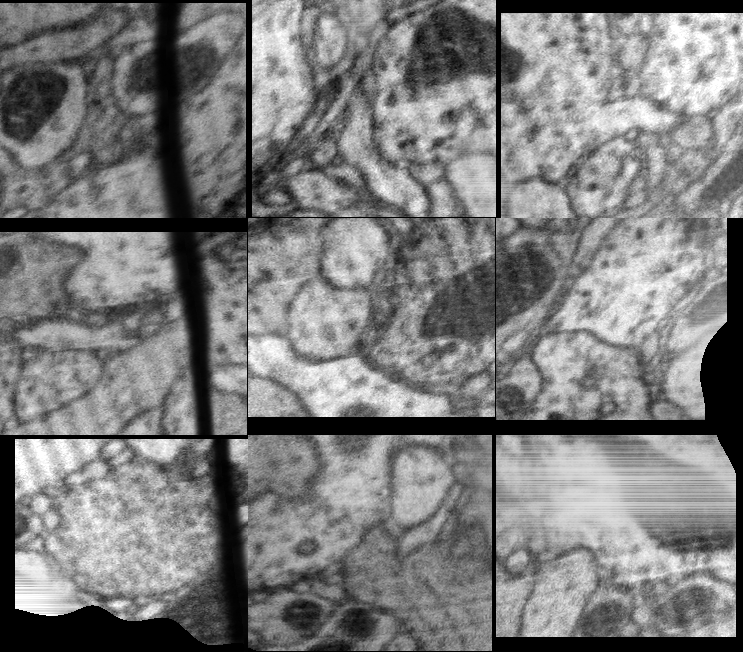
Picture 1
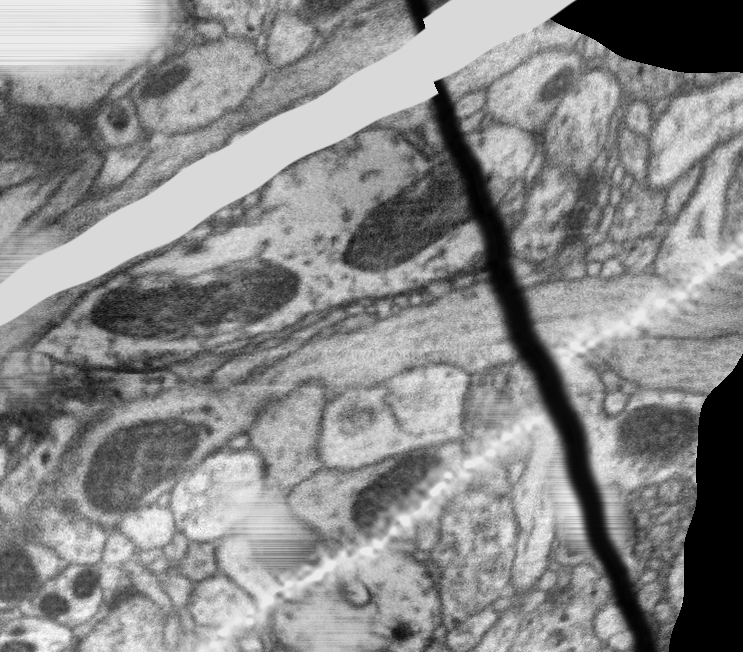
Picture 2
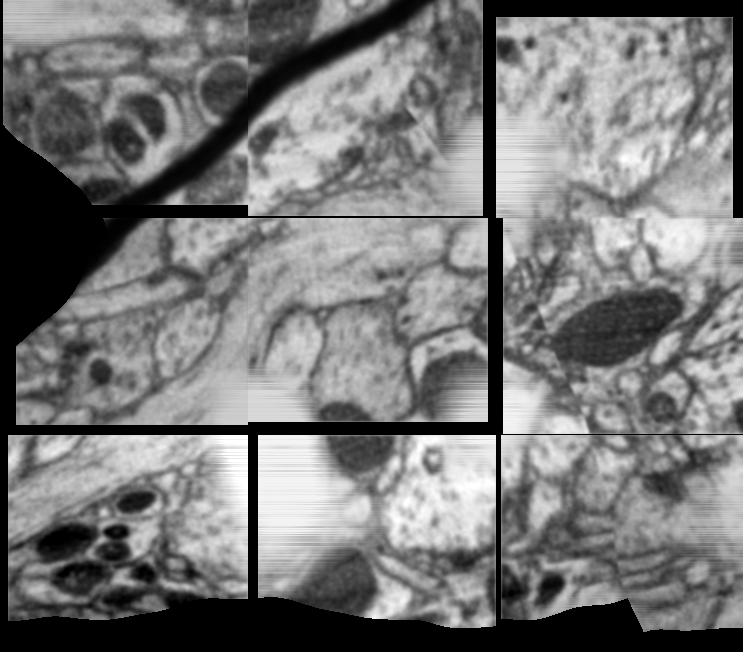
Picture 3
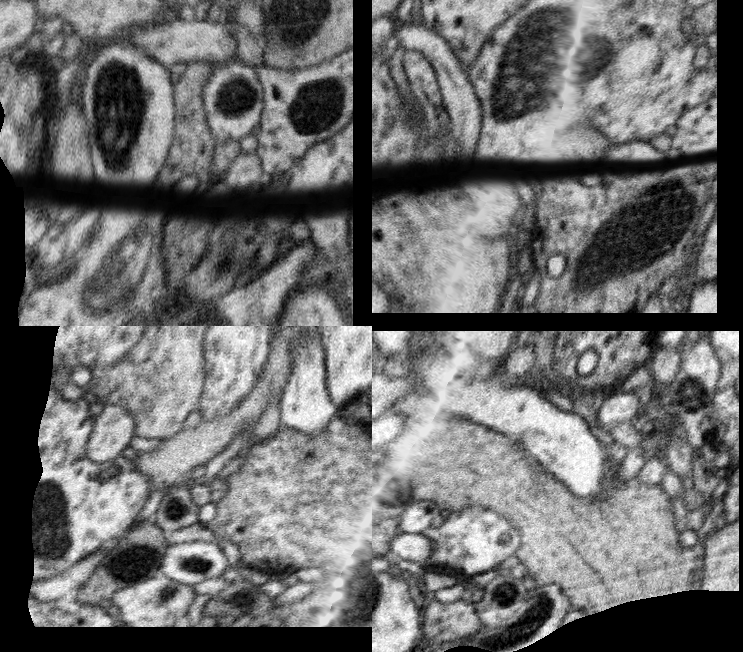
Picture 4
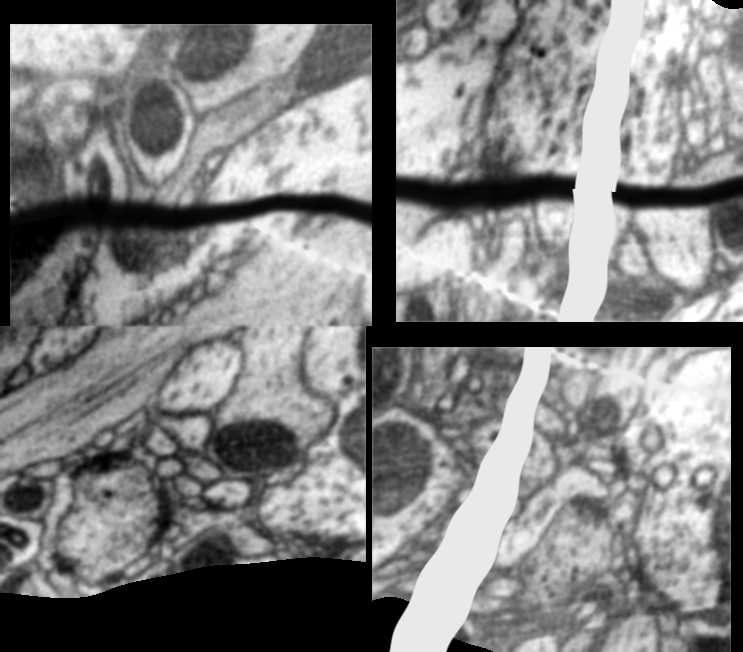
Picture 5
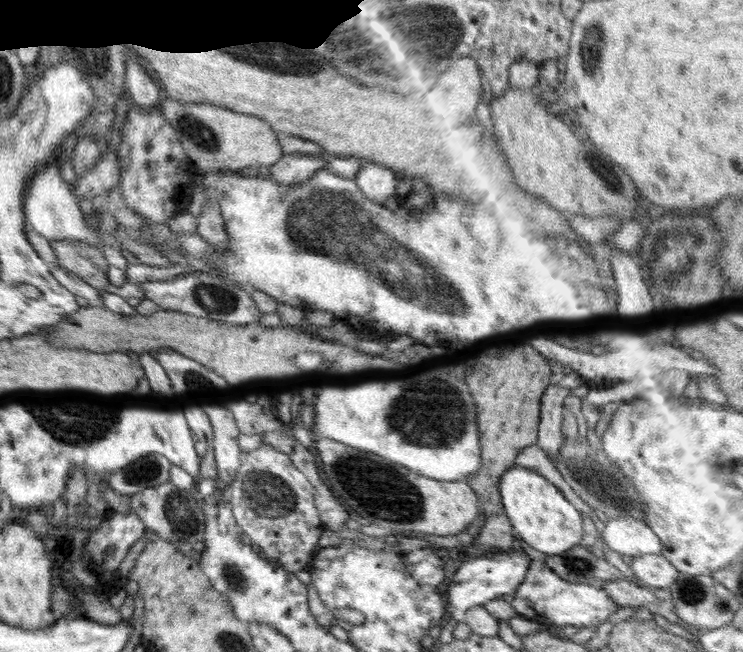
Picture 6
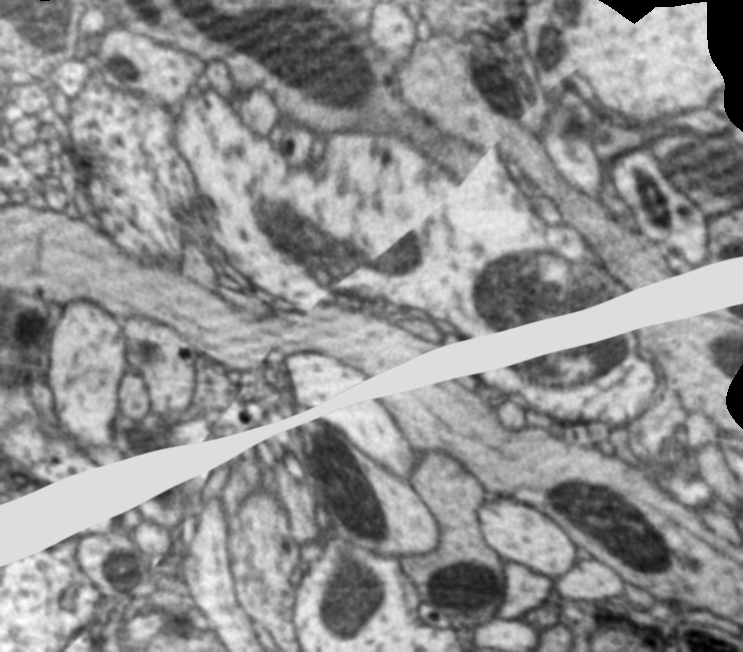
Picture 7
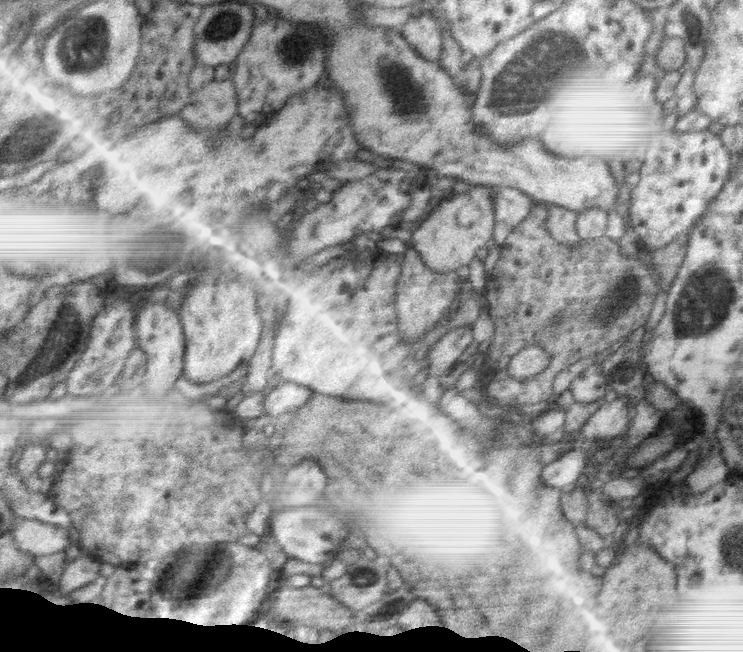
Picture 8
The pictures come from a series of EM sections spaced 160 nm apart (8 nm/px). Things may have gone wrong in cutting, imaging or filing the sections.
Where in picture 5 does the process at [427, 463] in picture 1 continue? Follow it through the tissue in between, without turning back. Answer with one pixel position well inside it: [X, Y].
[516, 537]

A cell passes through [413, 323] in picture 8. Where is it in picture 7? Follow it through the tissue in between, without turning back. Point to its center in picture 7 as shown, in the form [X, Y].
[386, 511]

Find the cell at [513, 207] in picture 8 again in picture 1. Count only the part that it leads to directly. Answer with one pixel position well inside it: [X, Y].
[405, 196]

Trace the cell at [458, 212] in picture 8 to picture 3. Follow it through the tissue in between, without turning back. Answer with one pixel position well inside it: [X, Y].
[474, 250]

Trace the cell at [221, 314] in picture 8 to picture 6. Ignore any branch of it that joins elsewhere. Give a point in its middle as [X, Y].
[540, 514]

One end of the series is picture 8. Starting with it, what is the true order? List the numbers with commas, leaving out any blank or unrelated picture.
8, 4, 1, 3, 5, 7, 2, 6

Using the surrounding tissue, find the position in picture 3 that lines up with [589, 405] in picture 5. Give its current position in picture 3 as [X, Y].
[642, 391]

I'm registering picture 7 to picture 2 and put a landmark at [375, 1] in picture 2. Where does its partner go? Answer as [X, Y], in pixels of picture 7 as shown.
[332, 34]

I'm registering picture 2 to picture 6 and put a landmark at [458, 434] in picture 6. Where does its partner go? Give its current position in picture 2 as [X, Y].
[317, 429]

